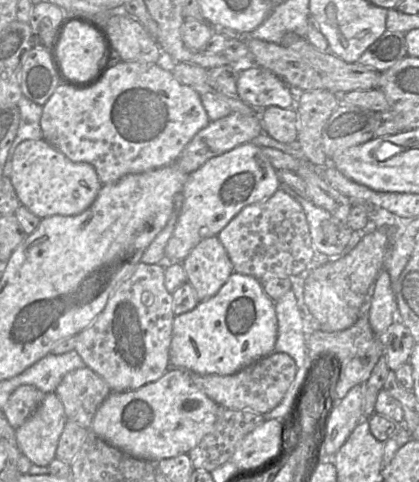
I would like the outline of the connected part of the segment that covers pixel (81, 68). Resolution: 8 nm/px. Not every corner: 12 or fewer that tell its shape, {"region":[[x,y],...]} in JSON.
{"region":[[77,21],[54,46],[55,64],[77,82],[96,82],[105,38]]}

